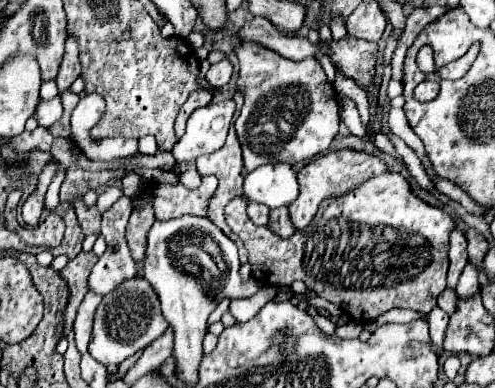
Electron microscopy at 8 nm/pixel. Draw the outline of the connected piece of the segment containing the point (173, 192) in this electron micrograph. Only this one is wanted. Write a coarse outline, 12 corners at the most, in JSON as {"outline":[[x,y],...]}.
{"outline":[[217,178],[197,190],[183,184],[155,186],[155,216],[171,220],[185,212],[205,216],[205,202]]}

